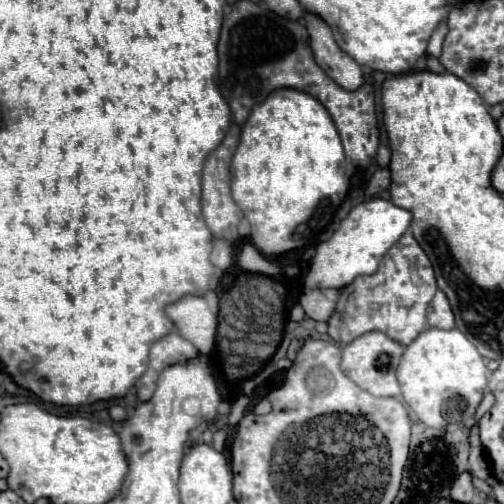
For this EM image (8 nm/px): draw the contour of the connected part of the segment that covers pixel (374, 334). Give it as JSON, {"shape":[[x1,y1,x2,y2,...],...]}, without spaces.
{"shape":[[371,331,371,333,357,337,355,341,351,341,349,345,343,347,341,369,363,391,367,391,375,397,399,397,401,389,395,379,395,369,397,369,401,355,403,355,403,347,397,341,389,339,387,335,383,335,379,331]]}

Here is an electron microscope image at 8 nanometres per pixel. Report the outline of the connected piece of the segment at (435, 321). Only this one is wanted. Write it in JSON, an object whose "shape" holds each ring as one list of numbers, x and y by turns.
{"shape":[[437,291,431,305,429,305,429,315,427,315,429,327,437,327,437,329,453,329,455,327,455,319,453,319,453,311,449,307,449,301,445,297,443,291]]}

